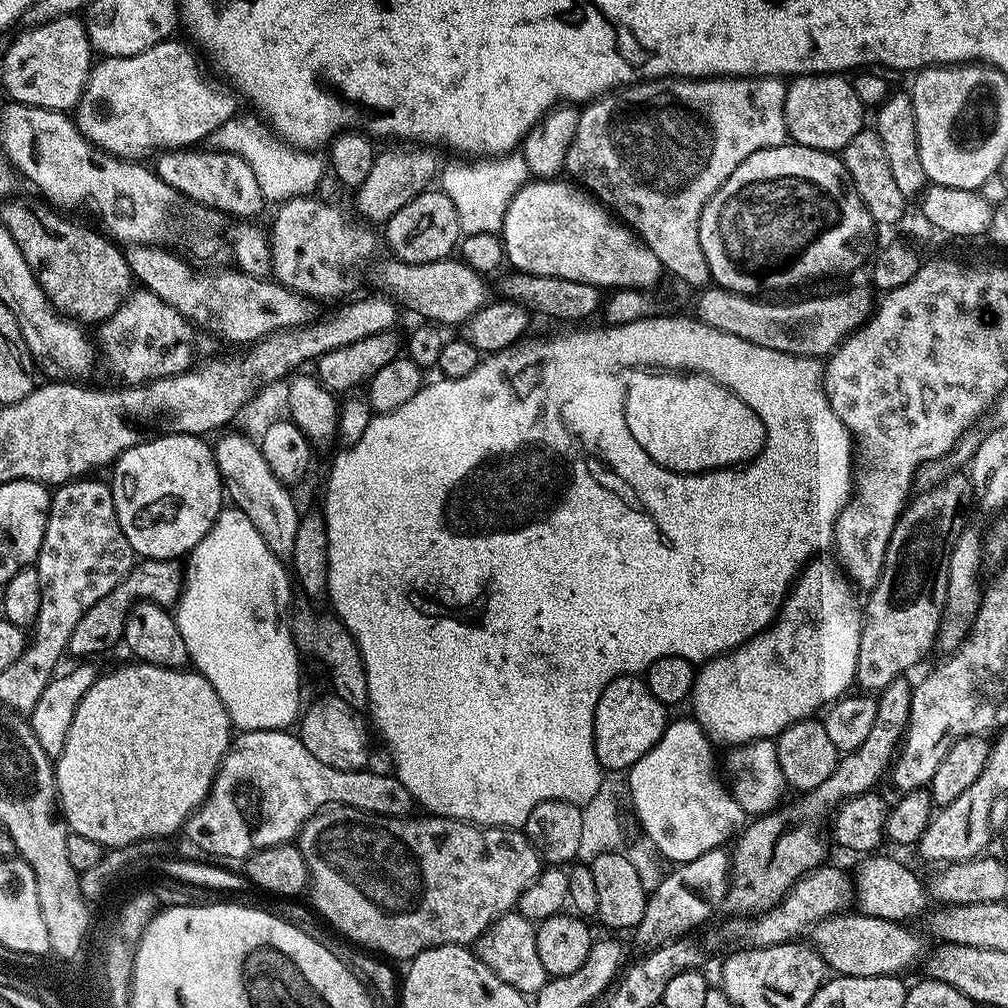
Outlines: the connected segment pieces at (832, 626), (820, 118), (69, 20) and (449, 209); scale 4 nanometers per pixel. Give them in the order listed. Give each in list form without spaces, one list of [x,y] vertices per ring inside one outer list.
[[[811,560],[801,567],[790,594],[785,595],[778,618],[739,648],[707,661],[696,673],[690,697],[691,715],[705,730],[724,728],[728,746],[775,738],[799,720],[815,717],[820,707],[823,709],[841,699],[851,689],[848,687],[853,687],[862,627],[861,613],[856,613],[857,593],[850,587],[849,577],[839,563]]]
[[[821,74],[819,76],[797,76],[784,89],[784,131],[791,143],[807,148],[817,148],[820,152],[839,153],[850,138],[857,136],[865,125],[865,105],[860,103],[853,81],[840,74]]]
[[[65,14],[24,31],[4,56],[4,88],[12,95],[9,97],[15,103],[35,108],[73,109],[79,103],[94,64],[83,23],[75,15]]]
[[[425,190],[406,202],[406,206],[391,217],[383,229],[391,255],[402,263],[434,263],[449,259],[457,251],[462,233],[454,204],[443,191],[432,191]]]

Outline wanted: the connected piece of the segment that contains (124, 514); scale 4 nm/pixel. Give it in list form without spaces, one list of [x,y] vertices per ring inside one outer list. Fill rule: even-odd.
[[[160,436],[157,440],[147,440],[145,444],[126,450],[116,461],[114,471],[124,477],[120,485],[112,488],[112,497],[122,534],[126,534],[126,542],[130,542],[137,557],[171,561],[180,558],[176,556],[187,557],[198,542],[206,538],[220,516],[226,504],[226,484],[216,465],[213,449],[209,445],[207,448],[202,441],[200,436]]]

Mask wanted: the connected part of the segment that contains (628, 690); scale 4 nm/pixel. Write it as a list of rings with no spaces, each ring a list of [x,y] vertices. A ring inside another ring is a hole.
[[[639,675],[620,676],[602,690],[594,714],[594,739],[596,757],[601,769],[628,770],[659,742],[664,734],[666,706],[650,694],[647,683]]]

